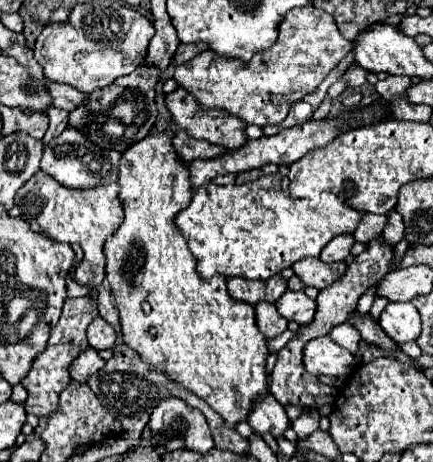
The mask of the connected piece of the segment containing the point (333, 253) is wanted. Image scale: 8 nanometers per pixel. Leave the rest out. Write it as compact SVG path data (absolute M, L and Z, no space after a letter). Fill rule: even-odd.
M339 234L339 236L335 236L335 240L331 240L331 244L327 244L327 248L323 248L319 258L323 262L331 262L331 264L345 260L351 254L353 244L355 244L353 234Z

